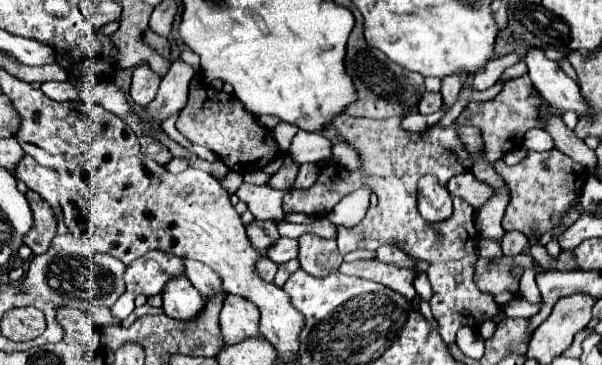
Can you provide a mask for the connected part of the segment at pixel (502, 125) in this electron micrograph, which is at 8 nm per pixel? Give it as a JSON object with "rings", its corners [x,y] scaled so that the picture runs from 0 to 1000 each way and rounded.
{"rings":[[[867,205],[860,216],[847,216],[841,227],[841,238],[834,244],[834,255],[827,266],[821,266],[817,277],[807,282],[781,282],[771,304],[767,321],[761,321],[764,342],[791,342],[801,353],[801,375],[804,375],[804,430],[814,441],[827,441],[834,436],[844,414],[857,408],[864,397],[864,381],[870,375],[870,364],[877,353],[904,353],[907,337],[900,326],[900,310],[917,310],[917,315],[934,315],[934,304],[920,304],[920,293],[914,293],[904,271],[897,271],[894,244],[880,227],[877,205]]]}

